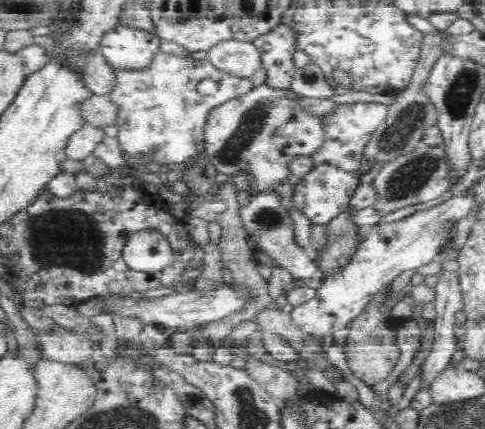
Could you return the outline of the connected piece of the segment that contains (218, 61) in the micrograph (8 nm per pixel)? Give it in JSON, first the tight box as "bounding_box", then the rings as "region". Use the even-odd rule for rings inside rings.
{"bounding_box":[207,41,263,77],"region":[[[225,41],[207,51],[207,58],[218,69],[238,77],[251,77],[263,67],[260,50],[253,42]]]}

